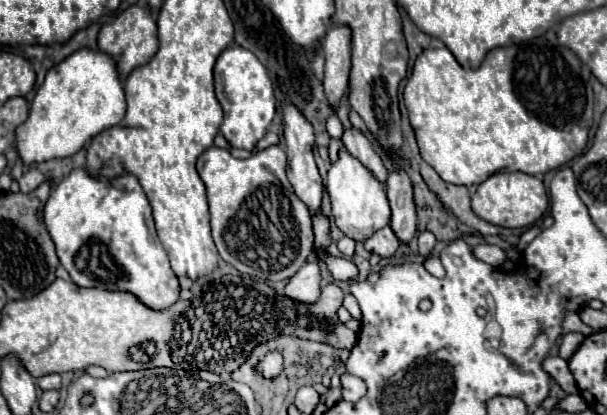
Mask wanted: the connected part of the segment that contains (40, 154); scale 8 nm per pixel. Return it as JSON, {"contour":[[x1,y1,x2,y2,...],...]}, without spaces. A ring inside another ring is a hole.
{"contour":[[76,50,48,70,44,84,32,100,28,120,16,128,18,154,24,164,74,156,92,136,120,124,124,114,126,96,116,60,102,50]]}

